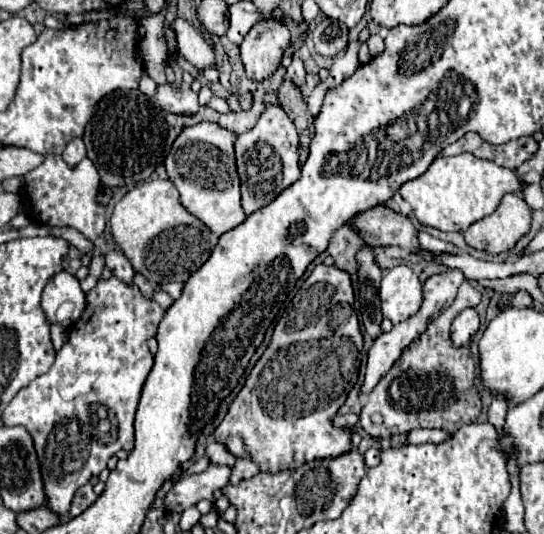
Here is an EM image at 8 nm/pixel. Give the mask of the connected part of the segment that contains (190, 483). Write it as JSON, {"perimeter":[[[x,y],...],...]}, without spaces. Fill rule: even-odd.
{"perimeter":[[[210,465],[204,473],[188,475],[174,483],[174,487],[166,493],[166,507],[170,511],[182,513],[184,509],[196,505],[200,499],[208,499],[214,503],[214,491],[228,485],[232,467],[228,465]]]}

